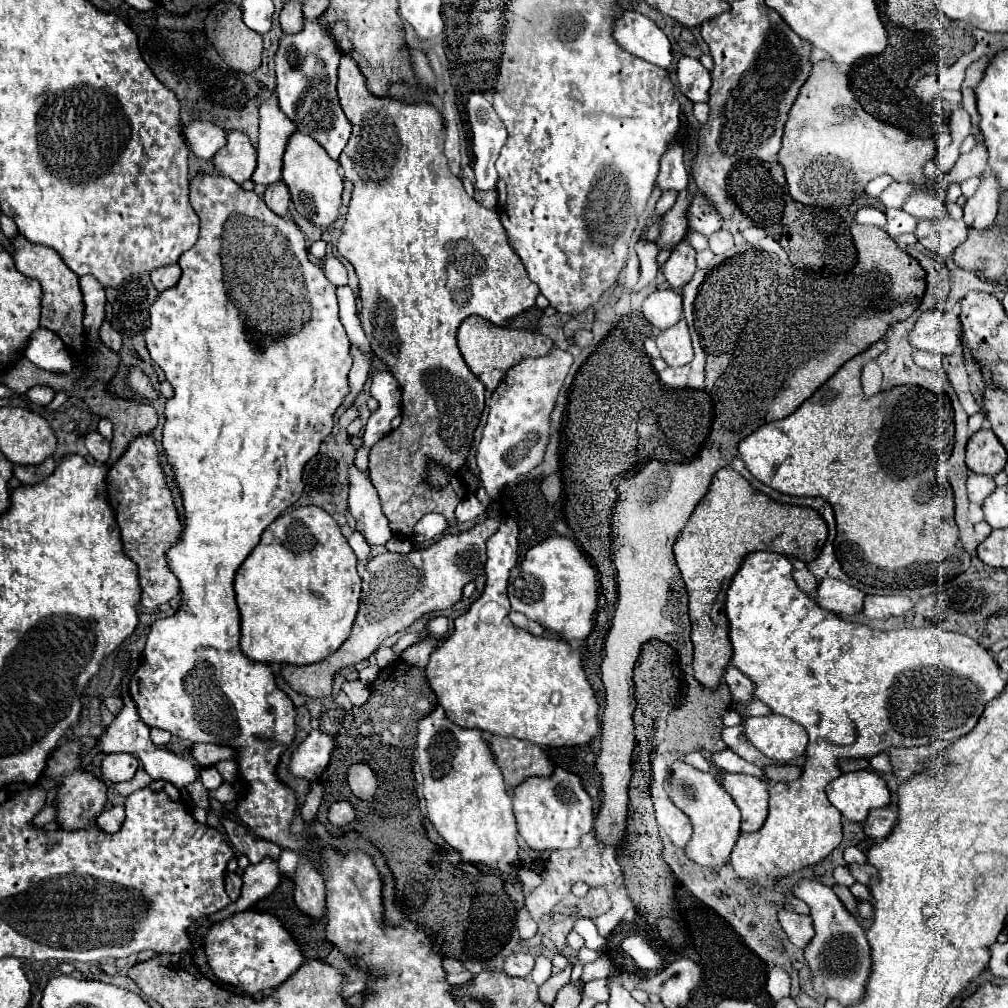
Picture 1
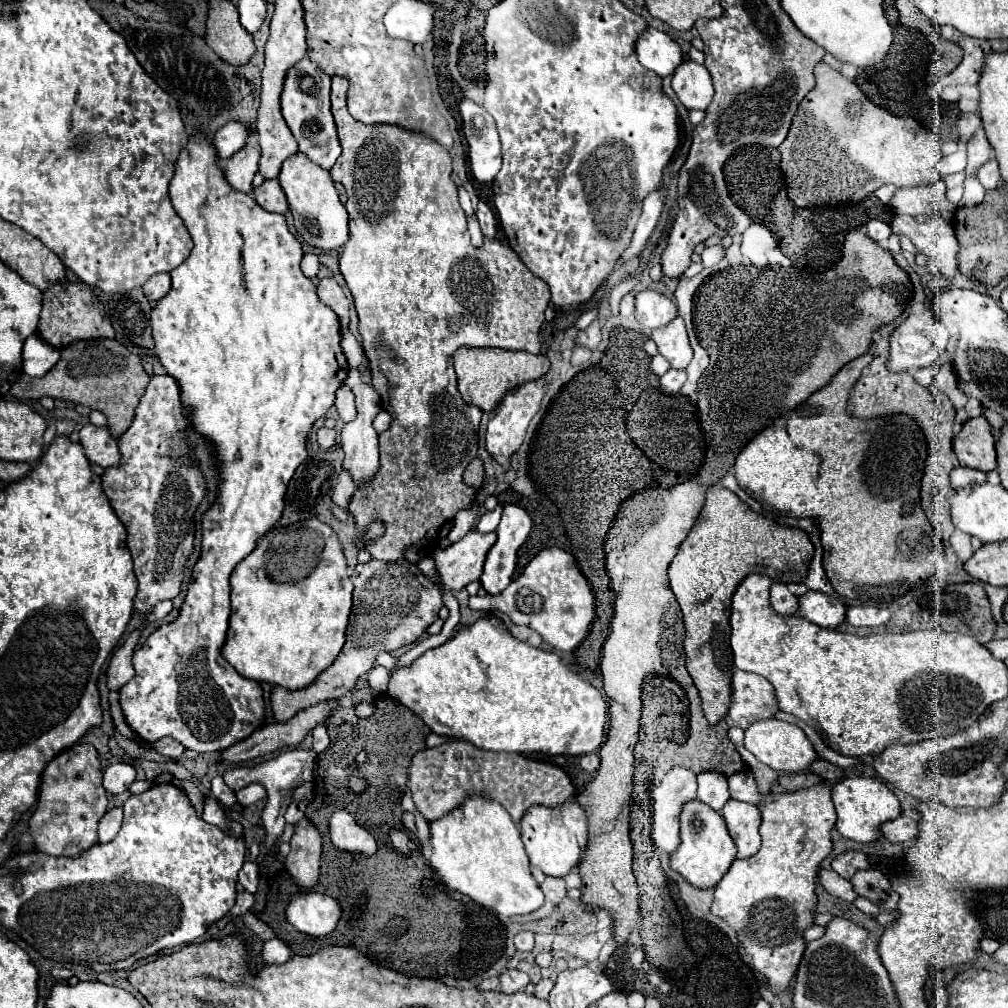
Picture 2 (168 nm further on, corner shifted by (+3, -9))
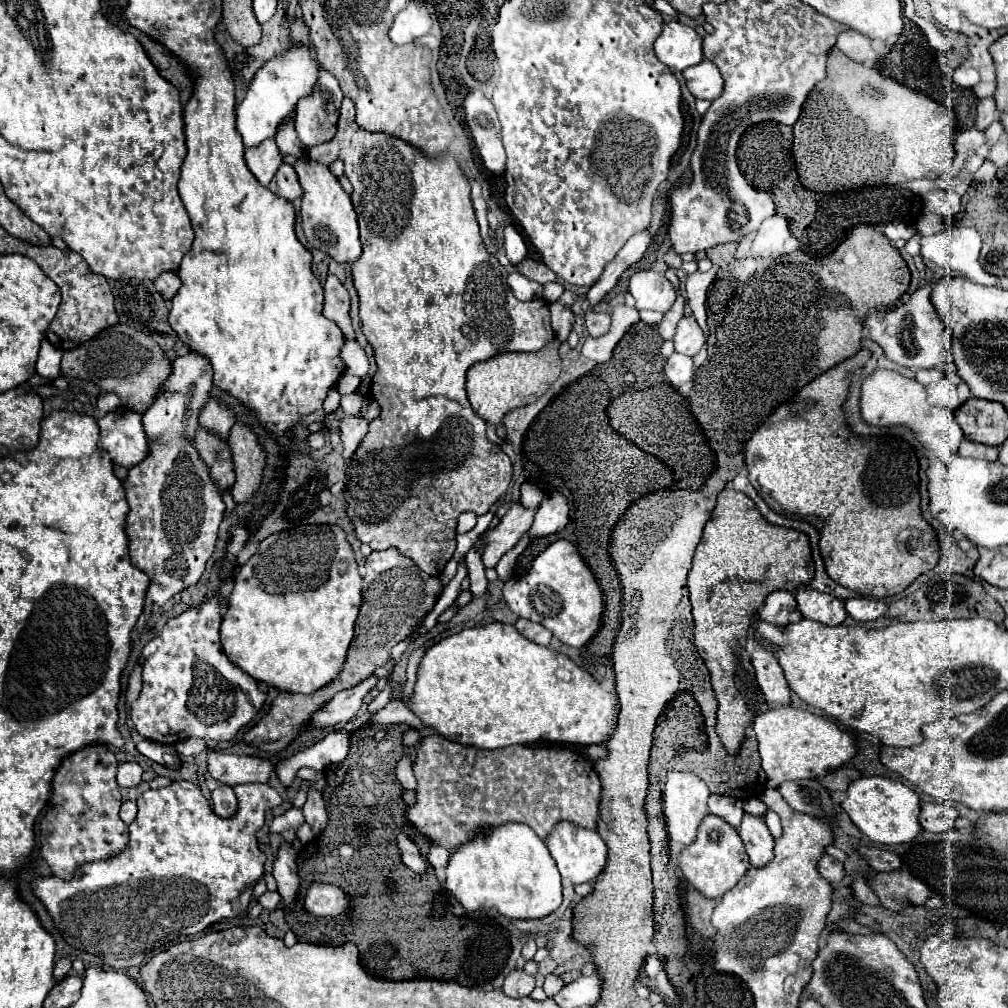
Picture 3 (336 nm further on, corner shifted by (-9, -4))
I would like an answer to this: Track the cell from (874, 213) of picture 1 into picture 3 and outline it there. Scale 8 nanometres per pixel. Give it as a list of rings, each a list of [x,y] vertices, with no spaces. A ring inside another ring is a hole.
[[[888,224],[886,226],[886,232],[884,232],[890,240],[910,240],[912,236],[916,236],[916,228],[912,226],[906,226],[906,224]]]

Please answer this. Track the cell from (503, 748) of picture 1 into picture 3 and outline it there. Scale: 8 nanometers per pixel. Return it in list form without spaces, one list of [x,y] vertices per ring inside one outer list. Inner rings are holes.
[[[430,734],[422,738],[416,750],[414,776],[416,804],[406,810],[406,818],[412,824],[412,828],[416,828],[430,842],[436,842],[442,848],[446,848],[448,852],[454,852],[462,844],[474,840],[484,830],[508,822],[528,824],[542,840],[546,840],[552,828],[562,820],[588,830],[596,830],[598,826],[598,804],[602,794],[600,778],[592,768],[590,760],[586,760],[582,754],[570,748],[518,744],[498,750],[480,750],[450,742],[440,734]]]

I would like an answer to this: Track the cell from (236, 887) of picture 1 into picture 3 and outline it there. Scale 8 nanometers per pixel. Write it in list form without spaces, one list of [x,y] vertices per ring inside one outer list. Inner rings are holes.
[[[266,892],[266,894],[262,894],[262,896],[258,898],[258,902],[260,902],[266,910],[276,910],[278,904],[280,904],[280,896],[278,896],[278,892]]]

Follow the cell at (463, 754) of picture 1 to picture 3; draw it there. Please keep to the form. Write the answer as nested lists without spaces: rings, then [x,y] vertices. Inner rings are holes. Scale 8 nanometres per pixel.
[[[514,822],[492,828],[486,836],[458,848],[446,866],[444,888],[466,914],[494,908],[510,920],[538,920],[562,904],[560,872],[544,840],[526,824]]]

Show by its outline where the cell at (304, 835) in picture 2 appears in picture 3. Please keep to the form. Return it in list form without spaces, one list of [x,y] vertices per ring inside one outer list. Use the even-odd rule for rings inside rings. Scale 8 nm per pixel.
[[[316,788],[308,790],[306,804],[304,804],[302,810],[304,810],[304,818],[312,826],[314,834],[320,836],[324,832],[326,824],[328,824],[328,816],[326,816],[326,810],[324,810],[324,800],[322,800],[320,790],[316,790]]]

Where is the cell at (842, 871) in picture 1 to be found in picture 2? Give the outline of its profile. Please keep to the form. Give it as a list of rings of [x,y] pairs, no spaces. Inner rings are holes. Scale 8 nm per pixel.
[[[820,871],[820,883],[826,887],[828,893],[834,897],[840,897],[844,901],[854,901],[858,895],[852,889],[852,883],[844,877],[840,877],[836,871]]]

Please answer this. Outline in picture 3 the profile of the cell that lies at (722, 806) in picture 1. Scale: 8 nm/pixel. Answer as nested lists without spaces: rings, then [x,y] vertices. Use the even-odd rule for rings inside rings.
[[[710,814],[702,820],[702,824],[698,828],[698,838],[680,852],[678,868],[682,870],[684,878],[704,898],[718,900],[740,882],[740,878],[748,872],[750,864],[746,860],[744,844],[742,844],[742,838],[738,836],[738,832],[730,824],[726,824],[722,818]]]

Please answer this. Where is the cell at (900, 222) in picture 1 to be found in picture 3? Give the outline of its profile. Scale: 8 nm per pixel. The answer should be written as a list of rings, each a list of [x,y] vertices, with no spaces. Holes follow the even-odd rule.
[[[948,226],[944,232],[920,238],[922,258],[982,286],[1000,286],[1000,278],[988,274],[980,266],[980,246],[980,234],[974,228],[962,226]]]

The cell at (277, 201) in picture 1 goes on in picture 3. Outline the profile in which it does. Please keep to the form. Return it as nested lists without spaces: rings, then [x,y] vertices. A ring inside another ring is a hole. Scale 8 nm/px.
[[[282,164],[276,172],[276,176],[272,178],[270,186],[268,186],[276,196],[280,198],[286,198],[286,200],[294,200],[298,196],[302,196],[302,186],[298,182],[298,176],[296,176],[296,170],[294,166],[290,164]]]

